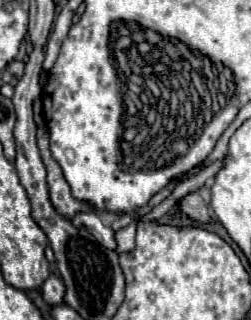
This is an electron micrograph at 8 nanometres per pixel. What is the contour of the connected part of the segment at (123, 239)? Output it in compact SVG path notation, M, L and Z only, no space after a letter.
M134 220L131 226L125 226L121 230L115 232L115 240L117 240L117 252L131 252L135 248L135 236L137 221Z

